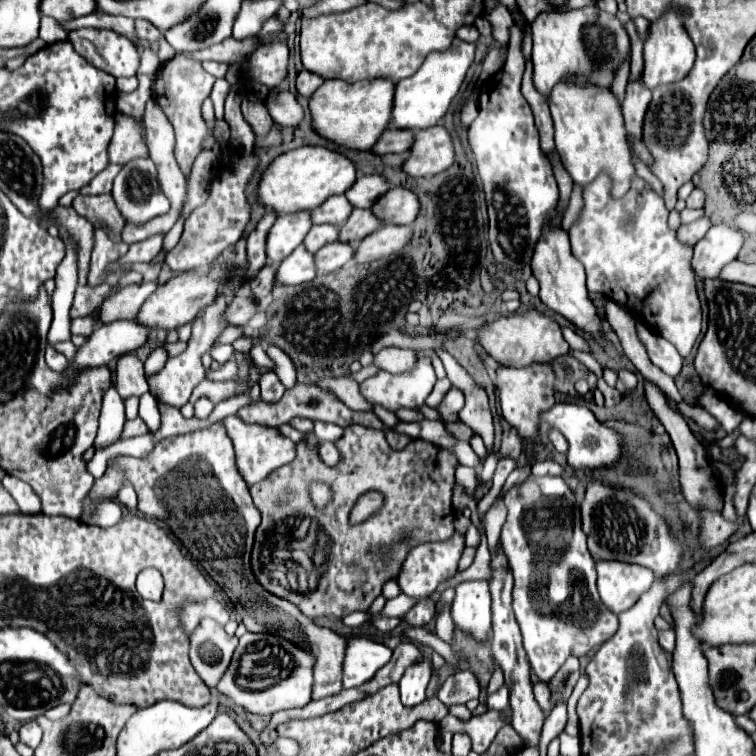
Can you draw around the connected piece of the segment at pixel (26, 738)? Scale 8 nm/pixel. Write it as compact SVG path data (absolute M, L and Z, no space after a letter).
M36 720L24 722L18 732L20 732L20 742L24 742L26 746L30 746L32 750L38 748L38 744L40 744L40 740L42 740L42 730L40 730L40 726L36 724Z

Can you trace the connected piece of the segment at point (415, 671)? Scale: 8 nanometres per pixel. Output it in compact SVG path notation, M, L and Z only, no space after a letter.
M422 660L420 664L410 666L402 680L398 682L400 686L400 696L402 696L402 704L406 708L414 708L418 704L422 704L426 700L426 688L432 676L432 668L426 660Z

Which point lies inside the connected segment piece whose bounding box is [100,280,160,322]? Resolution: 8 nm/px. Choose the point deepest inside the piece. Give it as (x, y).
(126, 304)

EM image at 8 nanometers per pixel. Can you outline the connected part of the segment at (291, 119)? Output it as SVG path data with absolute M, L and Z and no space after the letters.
M280 92L280 96L276 96L276 100L272 100L272 104L266 104L266 108L268 108L272 120L276 120L276 124L280 124L280 126L294 128L304 120L304 108L296 100L296 96L290 92Z

